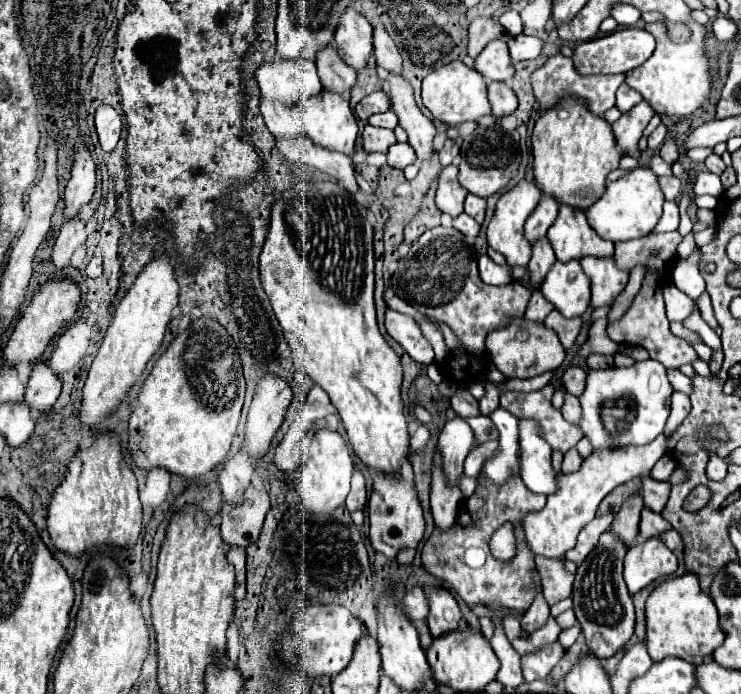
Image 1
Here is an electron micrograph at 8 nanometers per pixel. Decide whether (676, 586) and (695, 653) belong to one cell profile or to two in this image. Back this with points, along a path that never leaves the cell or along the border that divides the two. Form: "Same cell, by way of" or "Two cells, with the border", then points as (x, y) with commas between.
Same cell, by way of (682, 631)

